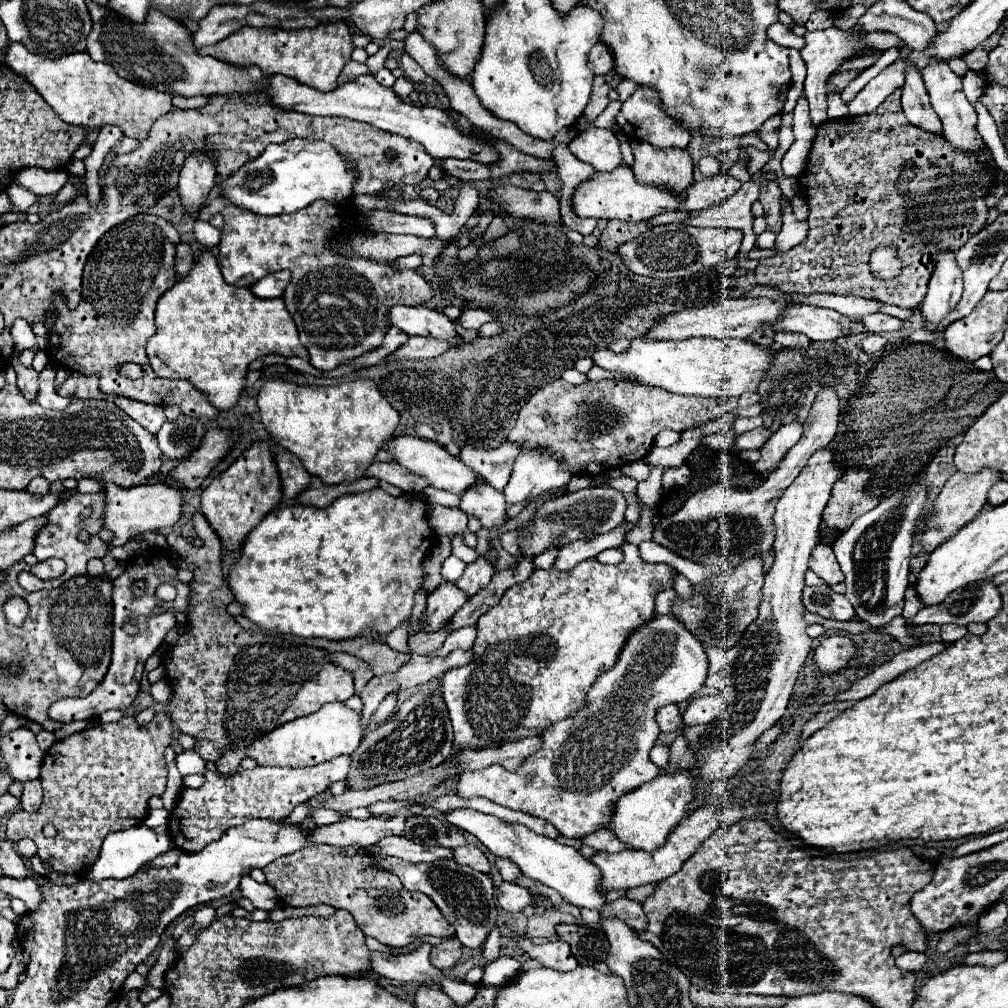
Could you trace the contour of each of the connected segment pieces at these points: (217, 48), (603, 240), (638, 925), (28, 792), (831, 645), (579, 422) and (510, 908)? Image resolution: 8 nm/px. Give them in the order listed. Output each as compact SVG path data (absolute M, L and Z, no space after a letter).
M343 22L319 24L315 28L283 30L283 28L241 28L239 32L227 36L225 40L205 46L199 50L203 56L213 56L231 66L259 66L265 76L283 74L297 80L299 84L317 88L321 92L331 92L337 88L339 72L345 62L351 60L353 44L349 26Z
M609 220L607 222L607 230L599 238L599 246L605 248L605 250L609 250L609 252L617 252L619 244L637 238L641 232L645 232L645 222L631 224L631 222Z
M619 898L615 902L609 902L603 906L601 916L613 916L623 920L629 928L635 928L635 932L639 932L641 928L645 928L645 916L643 916L643 908L639 902L627 900L627 898Z
M31 780L25 782L23 786L23 794L21 794L21 806L27 812L35 812L41 806L41 798L43 798L43 788L41 788L41 780Z
M825 636L815 650L815 664L827 674L839 672L853 658L857 646L847 636Z
M555 380L535 392L531 400L519 410L515 428L509 440L519 442L521 450L549 448L563 454L565 468L573 474L599 474L611 466L623 466L643 460L653 448L655 436L669 428L685 432L693 426L705 424L733 408L757 404L757 392L745 392L739 398L697 398L663 392L625 380L599 380L581 386Z
M503 882L499 886L497 892L497 902L503 910L507 912L521 912L527 904L529 904L529 890L525 890L519 884L511 884L511 882Z

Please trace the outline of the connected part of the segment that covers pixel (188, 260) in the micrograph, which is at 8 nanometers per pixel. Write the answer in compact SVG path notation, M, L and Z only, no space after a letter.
M179 244L175 254L175 268L179 276L187 276L187 272L193 268L193 250L189 244Z

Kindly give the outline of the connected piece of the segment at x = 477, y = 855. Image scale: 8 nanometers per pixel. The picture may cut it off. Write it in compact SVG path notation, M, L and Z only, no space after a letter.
M461 846L461 848L455 848L455 862L459 864L467 864L479 872L491 872L491 864L487 860L487 856L477 848L477 846Z

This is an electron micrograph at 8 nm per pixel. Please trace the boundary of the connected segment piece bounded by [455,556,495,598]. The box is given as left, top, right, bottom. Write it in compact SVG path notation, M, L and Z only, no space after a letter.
M483 556L477 558L477 562L467 564L463 576L455 582L455 586L459 590L463 590L467 594L467 598L473 598L481 588L487 586L487 582L491 582L493 576L493 566L489 564L489 560L485 560Z

